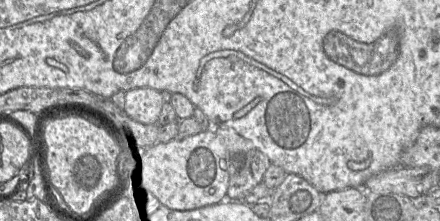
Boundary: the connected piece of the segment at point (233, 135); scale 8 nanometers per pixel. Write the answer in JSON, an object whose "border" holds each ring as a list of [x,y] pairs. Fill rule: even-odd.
{"border":[[[214,128],[225,146],[225,161],[229,174],[227,200],[240,201],[251,189],[263,182],[271,161],[234,129]]]}

